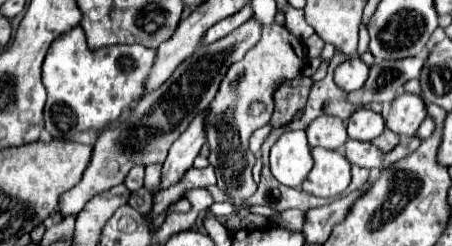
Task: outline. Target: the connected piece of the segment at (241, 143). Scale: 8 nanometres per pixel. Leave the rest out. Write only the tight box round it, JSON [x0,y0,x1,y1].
[206,25,306,199]

